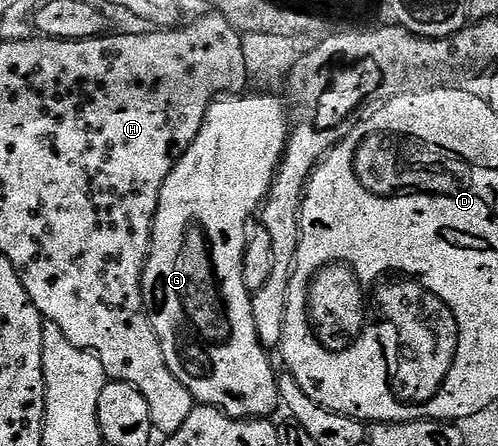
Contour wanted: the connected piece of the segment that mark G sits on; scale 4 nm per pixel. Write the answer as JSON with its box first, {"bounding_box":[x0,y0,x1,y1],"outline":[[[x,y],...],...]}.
{"bounding_box":[140,92,290,419],"outline":[[[241,92],[239,95],[224,95],[213,101],[206,111],[206,119],[194,139],[194,143],[181,155],[175,167],[170,171],[166,183],[160,192],[158,207],[152,224],[152,246],[148,252],[148,262],[144,265],[144,274],[140,280],[140,290],[144,296],[144,309],[148,313],[148,322],[160,340],[162,355],[166,355],[166,367],[188,388],[193,398],[201,406],[218,409],[233,419],[268,419],[276,409],[276,373],[272,370],[269,350],[258,339],[258,331],[254,327],[252,314],[252,294],[246,291],[246,283],[242,283],[242,259],[244,248],[250,236],[248,220],[257,216],[258,210],[268,197],[272,181],[276,177],[276,168],[284,157],[284,149],[288,146],[290,132],[290,113],[276,97],[268,93]]]}

